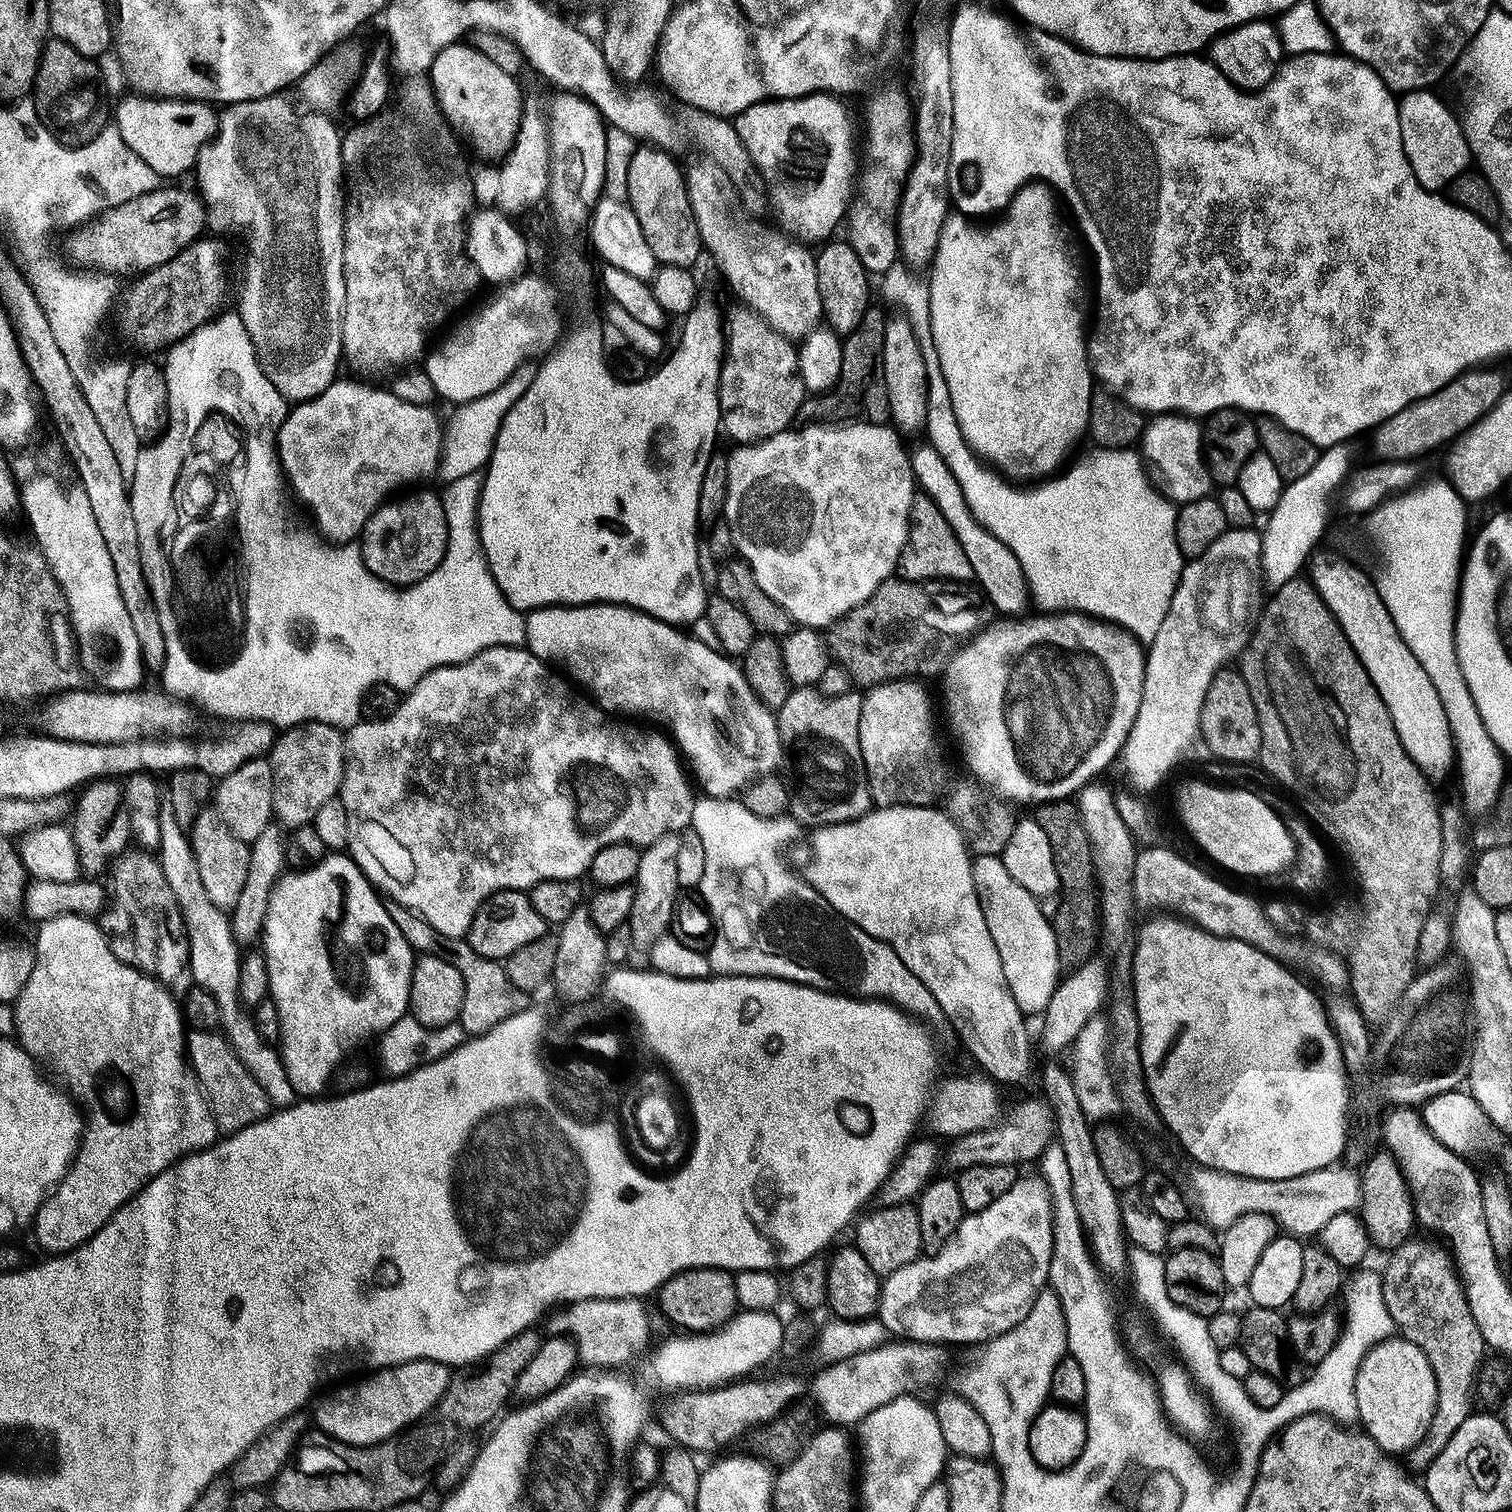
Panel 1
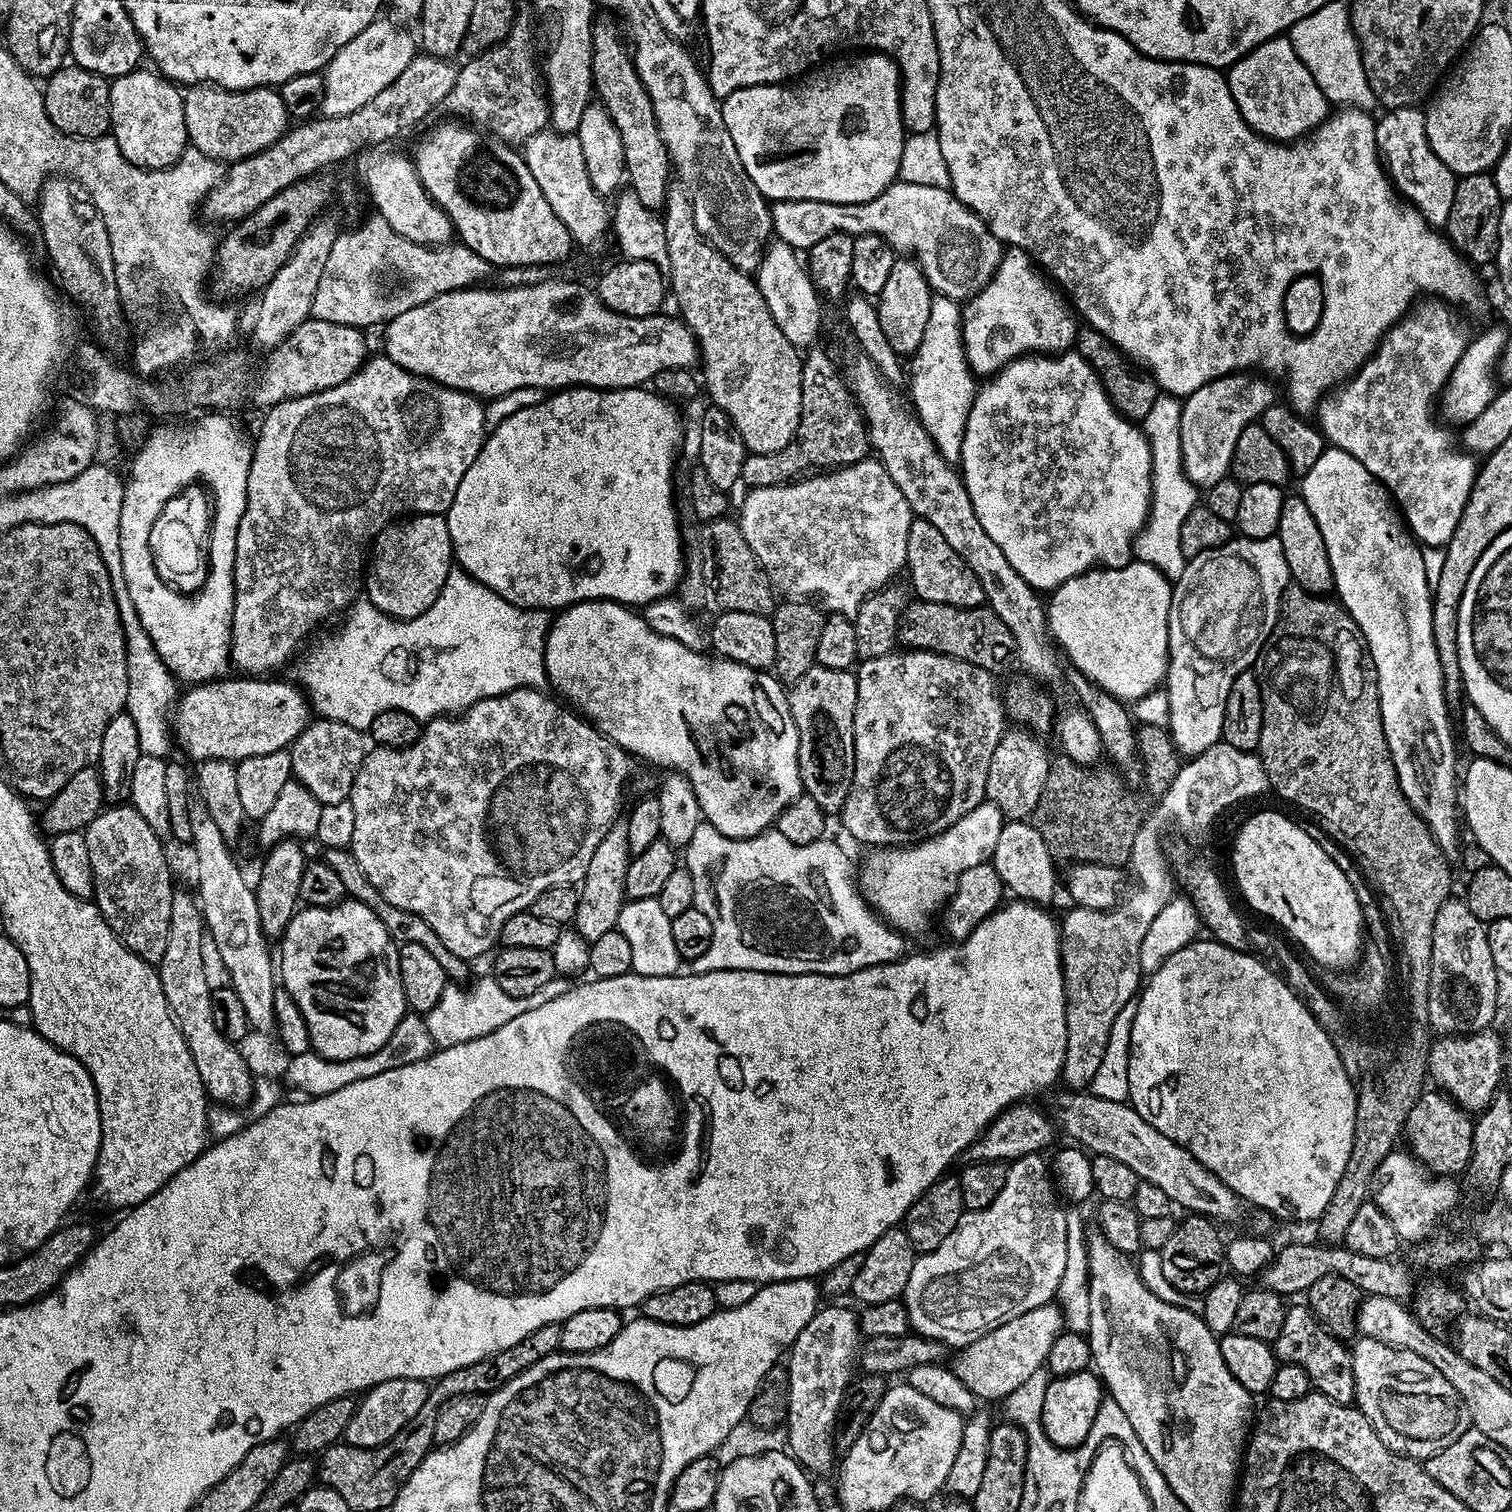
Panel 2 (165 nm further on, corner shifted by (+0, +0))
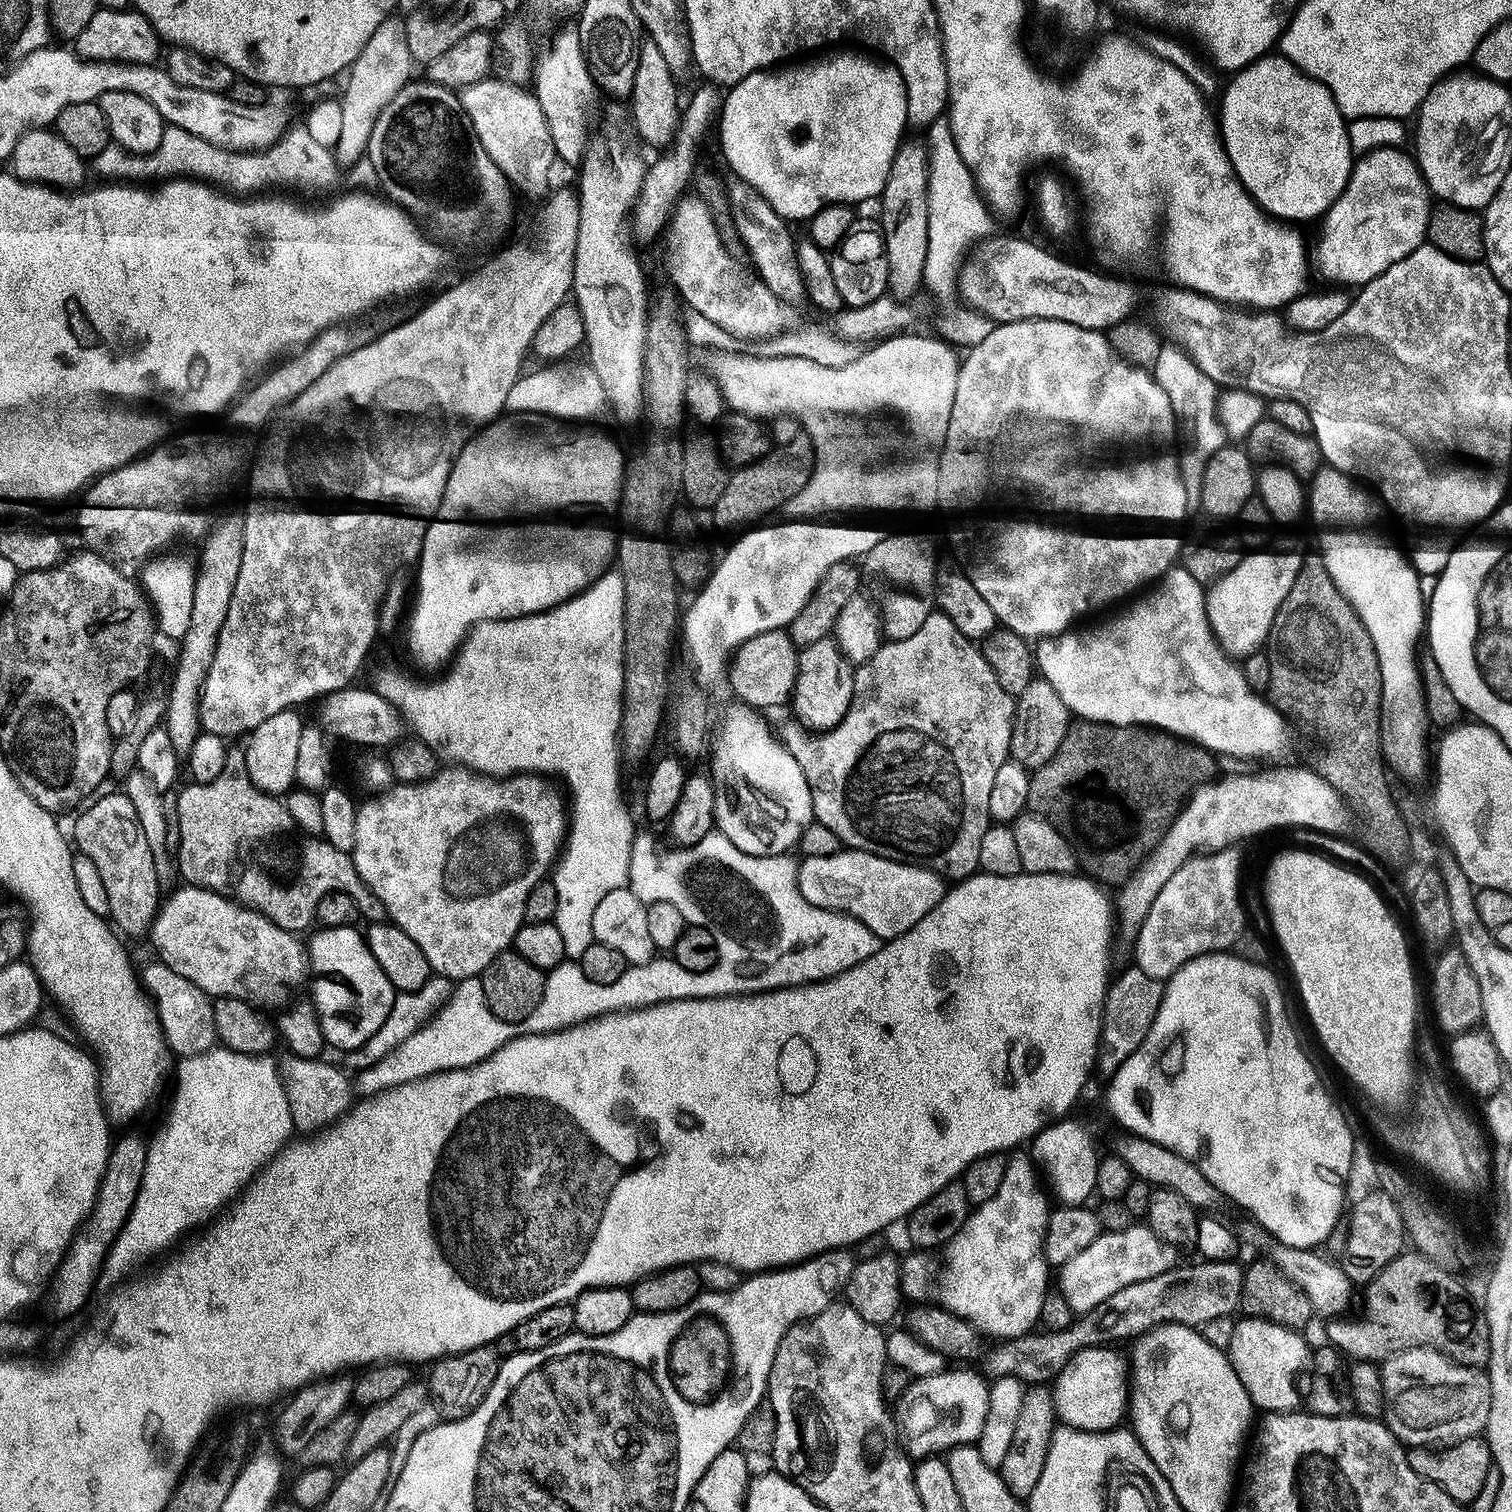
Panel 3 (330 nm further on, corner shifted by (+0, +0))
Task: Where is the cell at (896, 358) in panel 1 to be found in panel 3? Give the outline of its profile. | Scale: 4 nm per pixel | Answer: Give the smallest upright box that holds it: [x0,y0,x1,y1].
[878,138,929,298]

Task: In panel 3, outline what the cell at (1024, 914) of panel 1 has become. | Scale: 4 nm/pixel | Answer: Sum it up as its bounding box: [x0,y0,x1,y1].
[796,847,944,942]

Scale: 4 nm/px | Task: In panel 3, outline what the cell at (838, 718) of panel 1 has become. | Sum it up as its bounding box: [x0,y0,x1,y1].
[790,639,856,732]

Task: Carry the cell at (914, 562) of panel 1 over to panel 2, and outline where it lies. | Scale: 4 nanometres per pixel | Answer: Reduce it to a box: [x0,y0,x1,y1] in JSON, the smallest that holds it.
[906,518,985,608]

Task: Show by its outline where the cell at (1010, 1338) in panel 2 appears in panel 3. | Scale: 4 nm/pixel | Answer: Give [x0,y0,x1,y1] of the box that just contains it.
[1058,1226,1153,1313]

